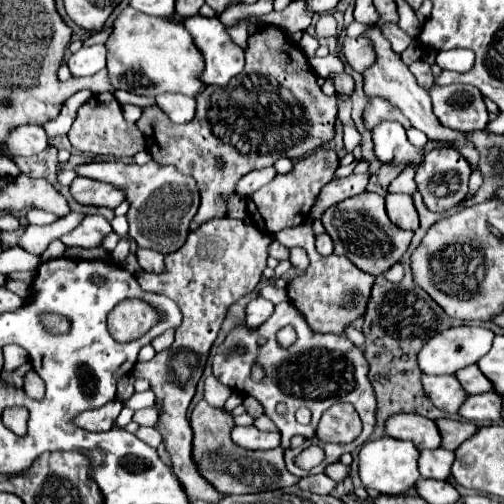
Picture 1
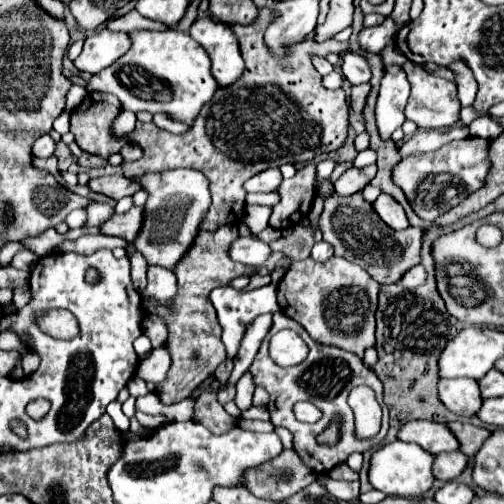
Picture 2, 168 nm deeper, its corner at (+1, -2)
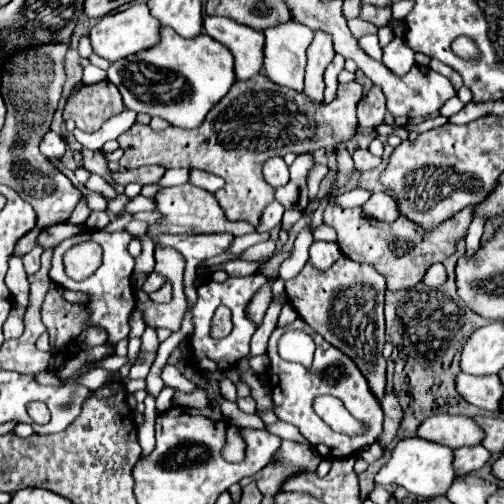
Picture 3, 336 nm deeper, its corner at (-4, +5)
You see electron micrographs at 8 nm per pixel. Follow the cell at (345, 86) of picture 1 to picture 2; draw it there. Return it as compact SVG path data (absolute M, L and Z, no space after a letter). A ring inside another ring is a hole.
M364 83L364 85L356 85L356 87L350 87L350 107L360 113L362 107L364 107L364 101L366 101L366 95L370 93L370 83Z

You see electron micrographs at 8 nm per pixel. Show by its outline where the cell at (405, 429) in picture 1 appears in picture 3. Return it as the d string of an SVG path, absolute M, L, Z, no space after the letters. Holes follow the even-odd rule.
M433 414L417 430L419 438L449 446L477 446L483 440L483 432L477 422L469 416L451 416L451 414Z

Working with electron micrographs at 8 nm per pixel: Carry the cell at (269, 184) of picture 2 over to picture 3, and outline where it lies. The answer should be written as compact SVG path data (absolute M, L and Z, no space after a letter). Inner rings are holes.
M279 156L269 158L269 160L265 162L263 176L265 176L267 184L271 184L273 188L285 186L285 184L289 182L289 170L287 170L287 164L283 162L283 158L279 158Z

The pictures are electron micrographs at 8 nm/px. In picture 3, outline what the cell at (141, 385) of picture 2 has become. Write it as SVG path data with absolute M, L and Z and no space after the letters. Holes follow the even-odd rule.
M147 395L144 400L145 404L145 421L138 427L138 442L142 448L141 456L148 456L155 447L155 398L152 395Z

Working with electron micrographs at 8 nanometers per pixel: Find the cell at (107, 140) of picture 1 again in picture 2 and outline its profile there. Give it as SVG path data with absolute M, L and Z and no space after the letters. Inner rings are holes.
M88 93L72 111L70 119L70 131L74 133L78 147L102 159L120 153L120 149L130 141L128 137L114 137L112 123L118 113L120 101L114 95Z

